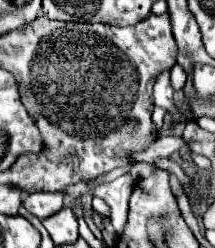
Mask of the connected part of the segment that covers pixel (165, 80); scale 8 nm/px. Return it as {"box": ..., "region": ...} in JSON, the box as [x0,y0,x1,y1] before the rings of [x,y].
{"box":[153,69,181,123],"region":[[[167,69],[167,71],[163,71],[163,73],[157,77],[157,81],[155,81],[153,99],[155,99],[155,105],[159,105],[159,107],[163,107],[163,109],[169,111],[173,123],[179,123],[179,121],[181,121],[181,115],[179,115],[175,103],[173,103],[173,93],[175,93],[175,89],[171,87],[169,69]]]}

